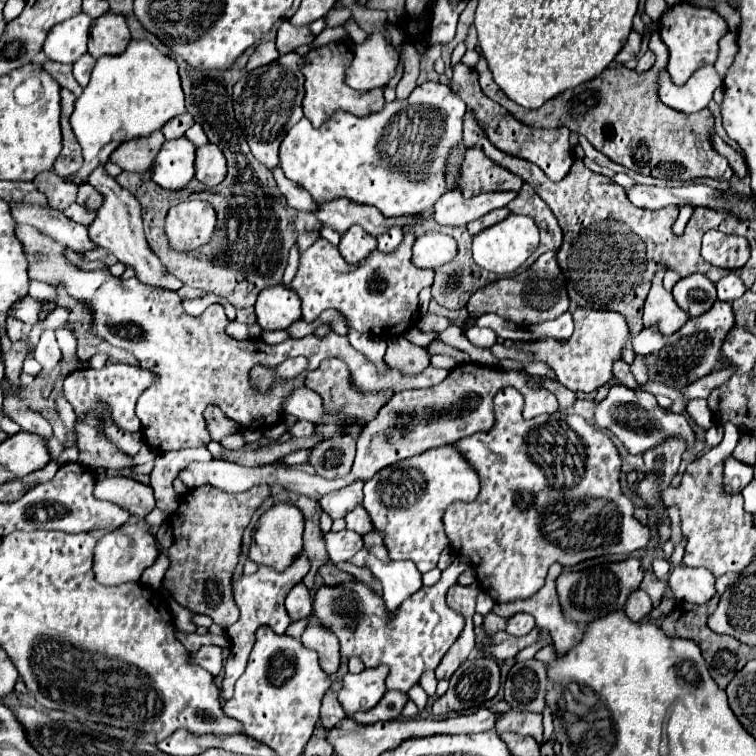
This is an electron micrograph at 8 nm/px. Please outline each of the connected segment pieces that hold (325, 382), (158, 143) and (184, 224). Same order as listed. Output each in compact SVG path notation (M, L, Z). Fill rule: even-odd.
M341 359L323 361L319 369L307 373L305 385L317 391L329 409L337 409L349 417L361 417L363 421L371 421L393 397L393 391L377 391L369 393L369 397L361 397L361 393L349 385L349 373Z
M153 131L147 137L137 137L131 141L121 143L115 151L113 157L109 157L109 161L117 163L123 171L131 171L131 173L145 173L151 169L159 149L163 147L165 137L161 131Z
M181 201L165 217L165 235L175 251L207 245L217 229L217 213L207 201Z

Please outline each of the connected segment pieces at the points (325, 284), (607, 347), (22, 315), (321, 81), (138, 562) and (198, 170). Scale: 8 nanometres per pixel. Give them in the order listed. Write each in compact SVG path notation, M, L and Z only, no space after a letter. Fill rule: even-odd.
M407 231L397 253L385 255L373 251L359 265L349 265L337 247L319 237L301 255L299 271L291 281L291 289L295 289L303 301L303 319L311 323L325 309L339 309L349 319L349 327L359 333L373 333L383 339L391 339L385 335L403 335L413 325L415 317L419 319L419 291L433 283L433 271L419 269L411 263L413 241L413 233ZM377 283L381 283L381 289L375 287Z
M577 307L573 311L573 319L575 319L575 331L573 331L571 339L563 345L549 341L549 339L531 341L525 349L505 347L503 343L495 343L491 347L491 353L497 359L509 357L509 359L517 359L521 363L527 363L531 359L543 361L557 373L557 381L563 383L567 389L583 391L583 393L595 391L613 379L611 363L617 357L621 357L623 343L629 337L629 327L625 323L625 317L621 317L619 313L613 313L613 311L595 311L595 309Z
M25 297L23 301L19 301L15 305L13 311L9 311L9 315L29 323L29 325L35 325L37 323L37 317L41 315L41 311L51 311L53 309L53 301L43 301L41 305L41 299L33 299L33 297Z
M335 41L323 47L315 47L309 51L307 61L303 63L305 73L305 99L303 99L303 111L305 117L315 125L321 127L329 117L333 117L337 111L355 113L357 117L365 117L369 113L377 113L383 109L383 89L375 91L355 91L345 83L345 71L353 61L351 47L347 47L345 41Z
M123 525L123 527L107 533L103 539L97 541L93 569L95 569L99 583L121 585L125 581L139 581L143 569L153 565L157 555L159 555L159 549L157 549L155 537L149 531L139 529L137 525Z
M207 143L197 149L197 159L195 159L195 177L207 185L215 187L225 179L227 167L225 167L225 155L221 149L213 143Z

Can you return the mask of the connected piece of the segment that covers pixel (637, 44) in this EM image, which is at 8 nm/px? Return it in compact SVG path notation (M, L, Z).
M631 31L629 39L627 39L627 43L625 43L625 47L619 51L619 55L615 57L615 61L627 63L629 59L633 59L633 57L639 53L639 49L641 49L641 35L639 35L637 31Z

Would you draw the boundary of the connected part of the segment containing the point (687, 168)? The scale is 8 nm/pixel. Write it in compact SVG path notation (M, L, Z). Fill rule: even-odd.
M643 15L643 23L653 23L651 31L651 51L657 55L655 65L645 71L637 73L625 65L609 67L601 77L595 77L589 83L583 83L575 89L567 89L557 97L549 99L539 109L521 109L521 105L509 101L489 73L489 65L485 57L479 57L475 71L479 73L479 85L485 95L489 95L495 103L503 105L513 117L533 129L551 129L551 127L569 127L579 135L585 135L589 143L607 155L611 161L659 179L677 179L677 181L691 181L697 177L713 177L713 179L729 179L733 175L731 165L723 155L713 149L713 127L715 119L711 109L701 109L699 113L681 113L663 105L659 99L659 73L667 67L667 45L659 37L659 23L651 17Z

